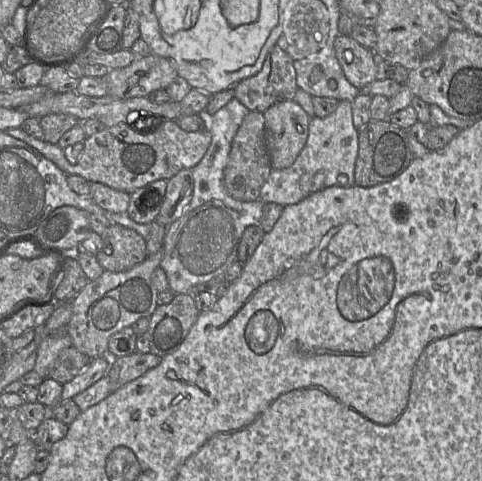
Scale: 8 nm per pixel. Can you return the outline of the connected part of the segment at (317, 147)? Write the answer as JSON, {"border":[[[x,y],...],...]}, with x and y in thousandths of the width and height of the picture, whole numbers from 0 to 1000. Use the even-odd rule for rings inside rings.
{"border":[[[703,210],[697,229],[674,245],[645,243],[631,308],[604,345],[564,353],[539,395],[539,416],[595,428],[680,389],[734,387],[741,320],[743,270],[732,260],[730,212]]]}

